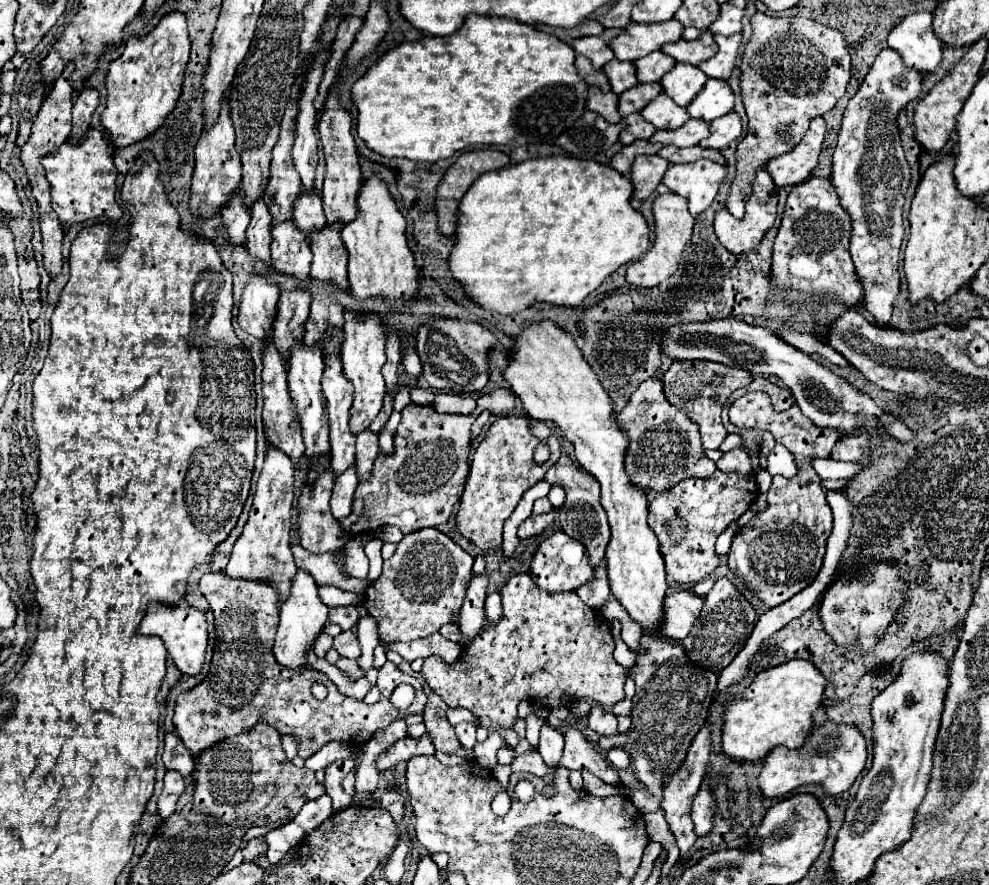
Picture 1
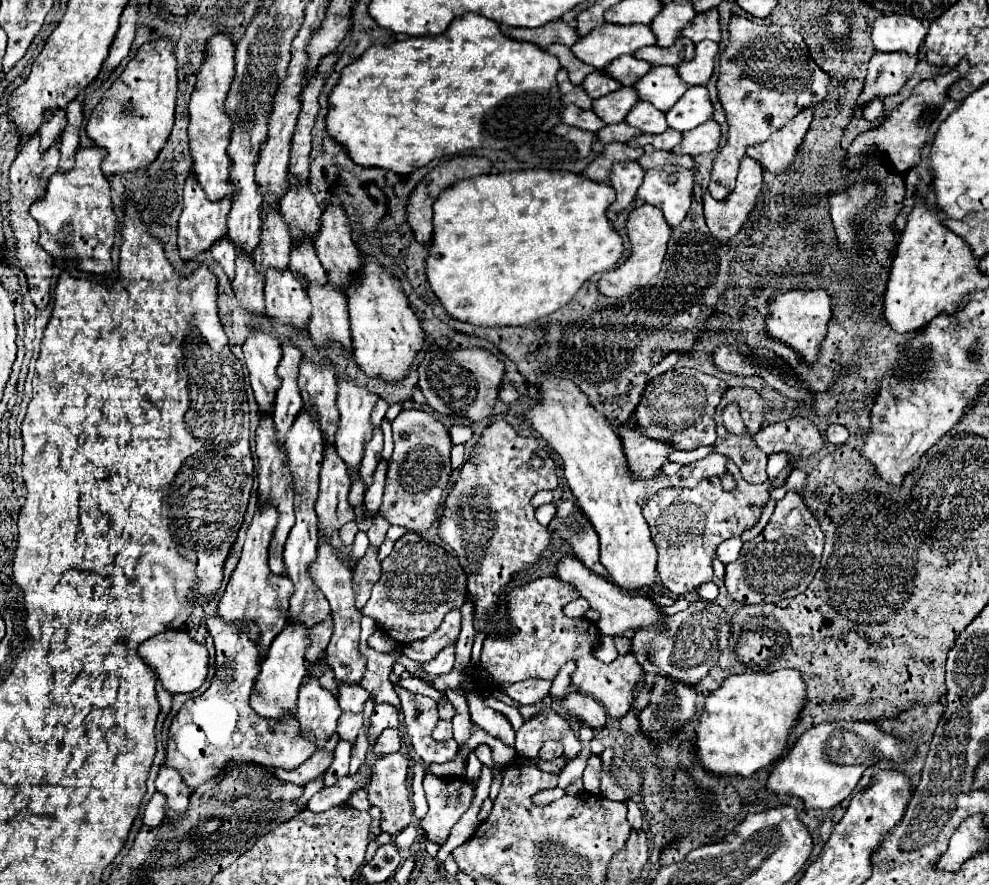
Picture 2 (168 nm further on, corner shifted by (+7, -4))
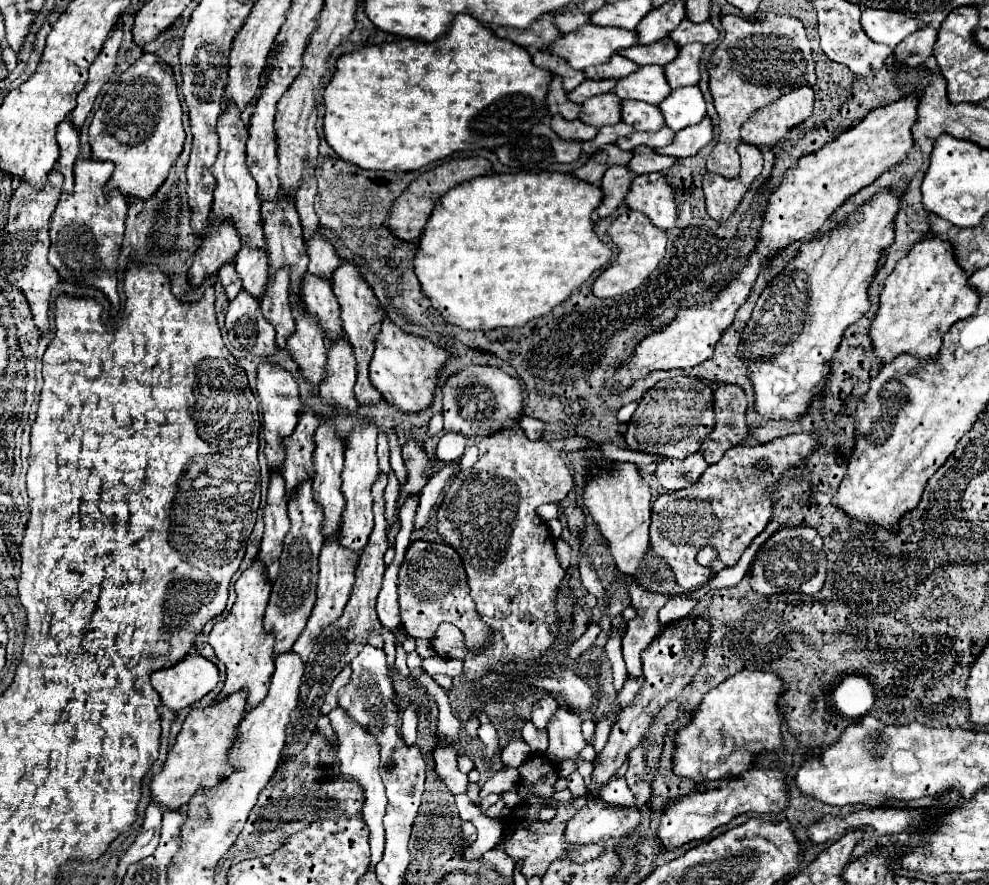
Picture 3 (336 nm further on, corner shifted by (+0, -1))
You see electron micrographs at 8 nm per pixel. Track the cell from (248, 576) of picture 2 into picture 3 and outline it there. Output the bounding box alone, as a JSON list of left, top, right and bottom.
[208,560,274,712]

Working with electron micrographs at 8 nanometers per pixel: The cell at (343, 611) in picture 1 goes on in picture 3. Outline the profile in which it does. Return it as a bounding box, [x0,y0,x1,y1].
[264,480,324,656]

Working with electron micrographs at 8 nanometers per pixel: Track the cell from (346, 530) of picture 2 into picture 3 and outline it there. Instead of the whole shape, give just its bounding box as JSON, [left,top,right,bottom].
[340,424,380,554]

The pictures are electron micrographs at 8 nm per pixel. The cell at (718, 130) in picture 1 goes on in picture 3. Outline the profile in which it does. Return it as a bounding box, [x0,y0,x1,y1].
[656,118,712,158]

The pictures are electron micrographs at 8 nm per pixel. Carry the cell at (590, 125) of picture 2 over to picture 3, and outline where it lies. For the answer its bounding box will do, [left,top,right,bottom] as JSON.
[550,116,598,142]

